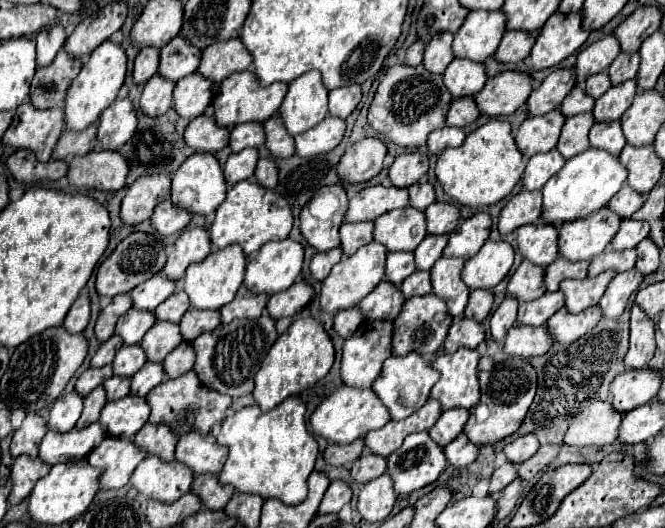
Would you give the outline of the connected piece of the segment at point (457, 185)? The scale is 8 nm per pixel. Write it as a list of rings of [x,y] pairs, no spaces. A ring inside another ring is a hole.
[[[490,120],[466,136],[458,148],[446,148],[436,164],[436,176],[444,192],[466,206],[490,206],[506,198],[524,174],[526,164],[516,146],[512,126],[506,120]]]

